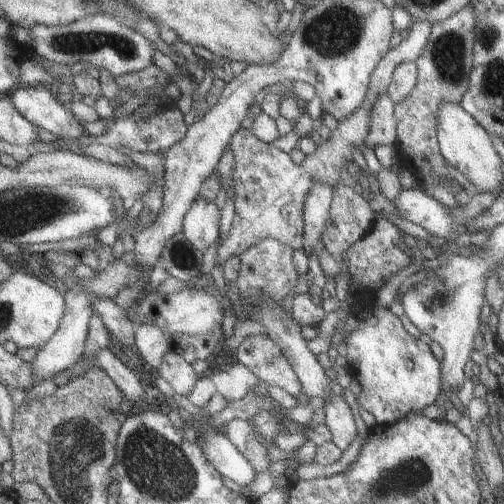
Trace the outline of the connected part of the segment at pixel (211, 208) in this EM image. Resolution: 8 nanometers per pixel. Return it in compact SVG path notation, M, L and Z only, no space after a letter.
M197 197L189 206L180 223L180 232L191 247L201 254L219 238L219 210L213 203Z

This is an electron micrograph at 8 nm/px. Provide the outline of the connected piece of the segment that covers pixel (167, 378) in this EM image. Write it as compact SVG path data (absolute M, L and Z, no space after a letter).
M168 350L161 358L156 370L157 375L171 387L175 397L181 397L183 399L189 395L195 382L200 377L195 374L187 361L179 358L179 356L171 350Z

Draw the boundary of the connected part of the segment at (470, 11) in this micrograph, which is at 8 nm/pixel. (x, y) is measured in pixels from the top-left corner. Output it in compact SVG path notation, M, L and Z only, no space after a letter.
M471 3L447 16L440 22L433 23L423 51L414 59L416 65L416 82L413 89L400 102L394 104L392 116L395 122L395 144L401 148L405 168L413 177L413 188L426 191L428 188L441 188L455 194L462 190L459 182L455 182L447 173L446 163L440 156L436 140L438 109L441 104L458 104L461 96L468 88L468 72L472 66L472 47L476 42L474 30L474 9Z

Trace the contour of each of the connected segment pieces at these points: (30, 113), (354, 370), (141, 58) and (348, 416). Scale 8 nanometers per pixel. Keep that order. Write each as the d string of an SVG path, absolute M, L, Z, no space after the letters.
M41 85L27 88L18 86L8 96L20 116L37 129L43 128L55 138L73 141L73 138L79 139L87 134L70 110L65 110L56 98L51 96L50 90Z
M373 303L369 314L359 322L359 325L342 339L347 348L346 370L357 379L361 392L355 396L357 406L363 408L375 419L376 425L391 425L404 418L409 413L421 410L435 402L442 390L441 366L430 352L427 344L415 339L402 328L397 316L391 314L388 308L374 308Z
M103 14L55 27L36 25L23 31L22 35L25 36L28 46L33 48L33 53L49 63L69 67L77 62L86 63L95 69L105 70L113 79L129 72L138 72L152 64L154 50L149 46L149 42L139 32Z
M331 396L324 404L325 423L330 442L338 449L338 452L345 451L356 437L351 410L341 397Z

